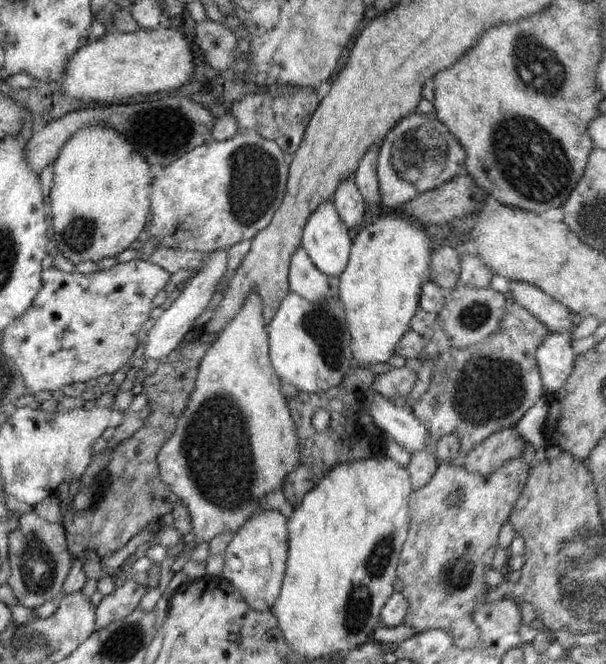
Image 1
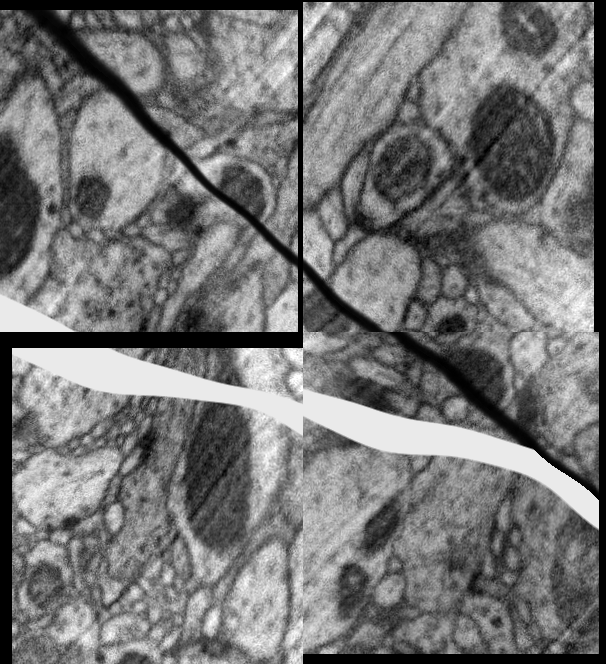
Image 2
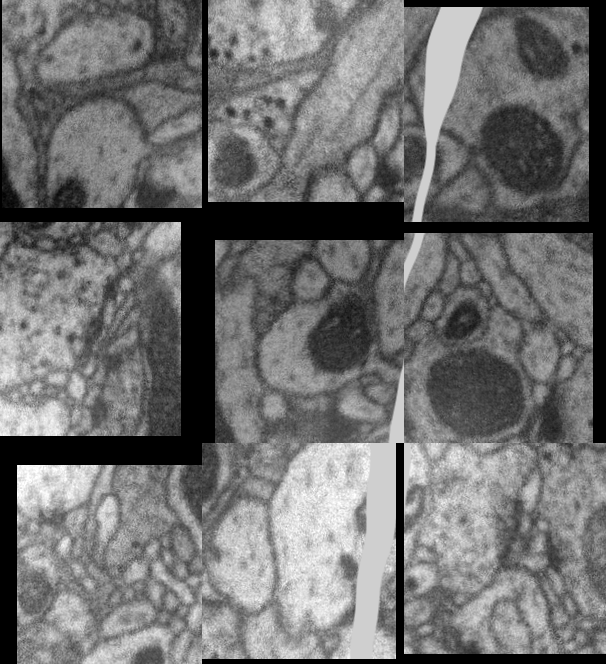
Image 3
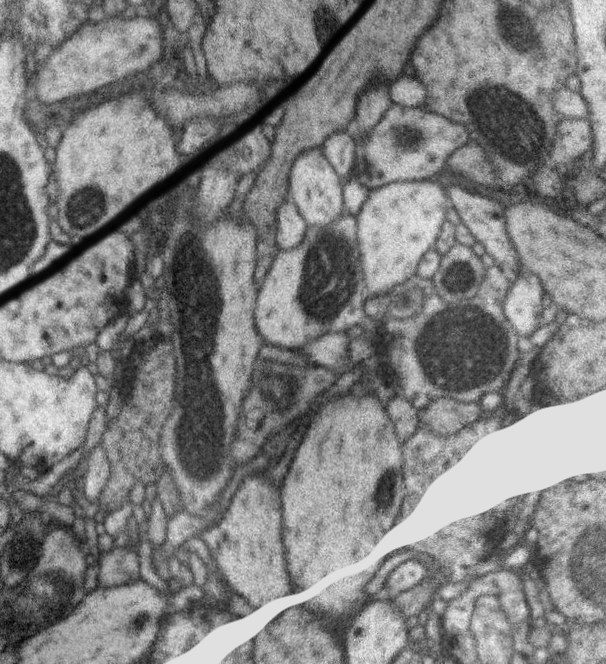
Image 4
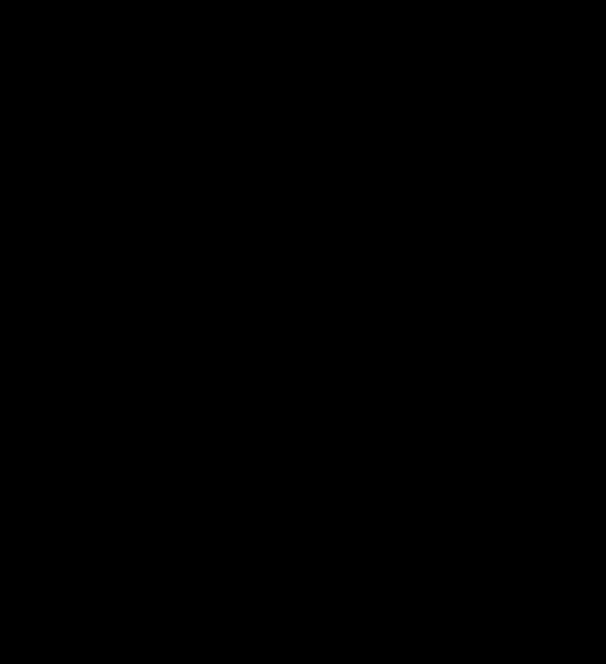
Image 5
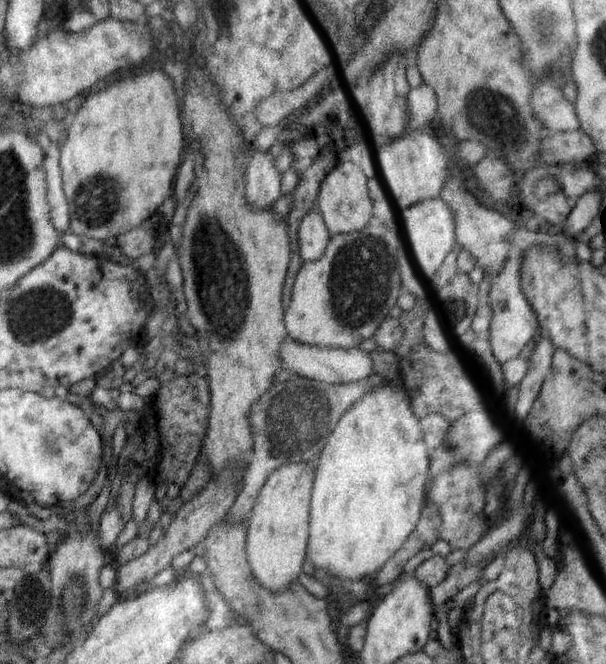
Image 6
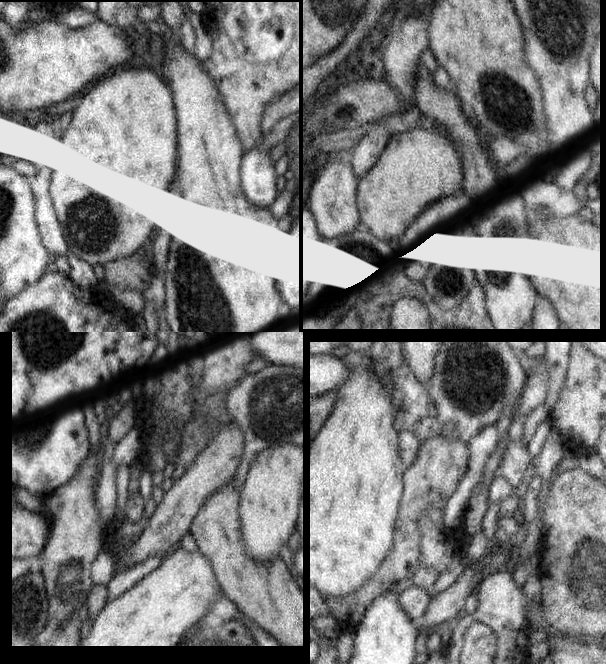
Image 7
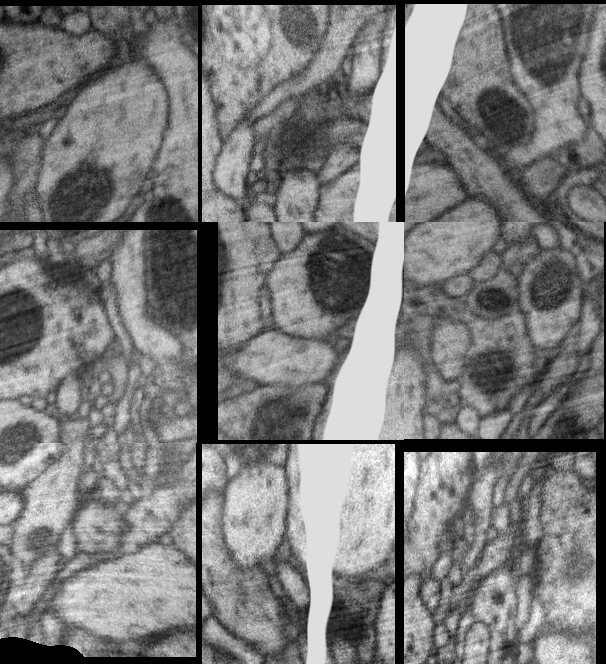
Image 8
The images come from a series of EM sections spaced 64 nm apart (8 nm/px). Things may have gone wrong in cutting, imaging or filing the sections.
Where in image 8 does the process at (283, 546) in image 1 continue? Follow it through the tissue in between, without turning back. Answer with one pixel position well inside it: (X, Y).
(257, 507)

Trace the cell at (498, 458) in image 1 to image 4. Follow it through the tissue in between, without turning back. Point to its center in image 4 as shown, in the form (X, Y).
(445, 417)

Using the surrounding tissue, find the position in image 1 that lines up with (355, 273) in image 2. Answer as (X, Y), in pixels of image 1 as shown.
(368, 255)

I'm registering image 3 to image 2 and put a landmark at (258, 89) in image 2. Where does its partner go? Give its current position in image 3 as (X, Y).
(255, 39)

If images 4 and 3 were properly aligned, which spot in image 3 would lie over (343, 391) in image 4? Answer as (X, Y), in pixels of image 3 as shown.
(356, 433)

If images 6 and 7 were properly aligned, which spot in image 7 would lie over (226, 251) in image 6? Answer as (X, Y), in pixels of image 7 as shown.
(211, 302)

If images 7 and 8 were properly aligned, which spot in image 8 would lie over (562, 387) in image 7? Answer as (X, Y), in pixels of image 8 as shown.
(575, 381)

